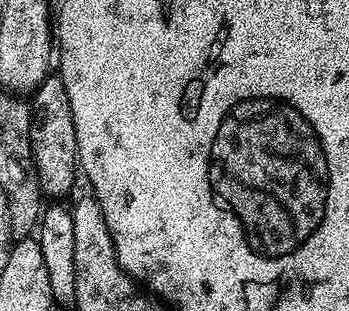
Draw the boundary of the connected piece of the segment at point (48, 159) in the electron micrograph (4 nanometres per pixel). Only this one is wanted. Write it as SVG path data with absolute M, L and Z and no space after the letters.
M58 75L48 76L34 90L32 107L32 161L40 180L40 192L48 199L64 199L78 178L78 139L74 135L74 115L70 111L70 95L66 95L66 83Z

